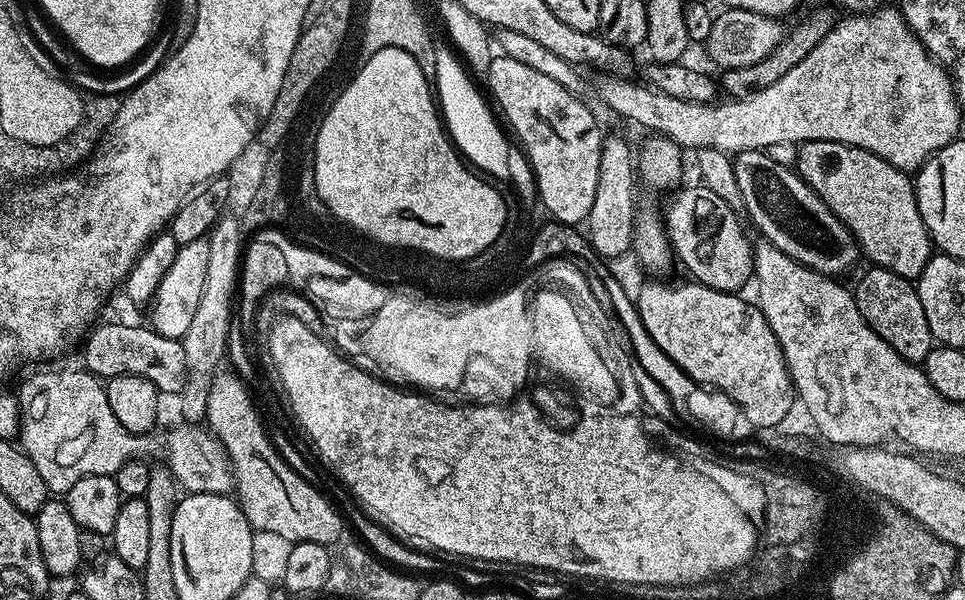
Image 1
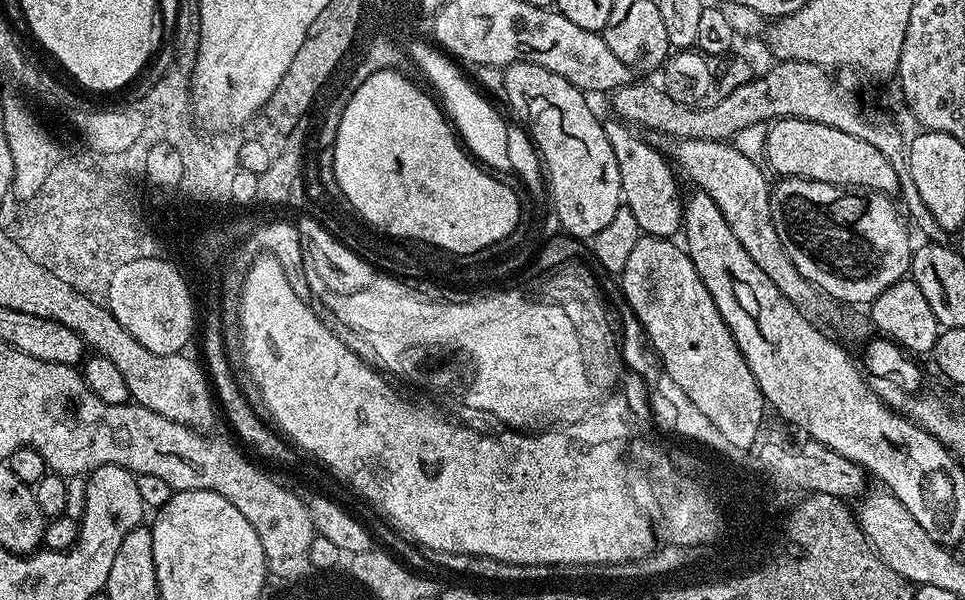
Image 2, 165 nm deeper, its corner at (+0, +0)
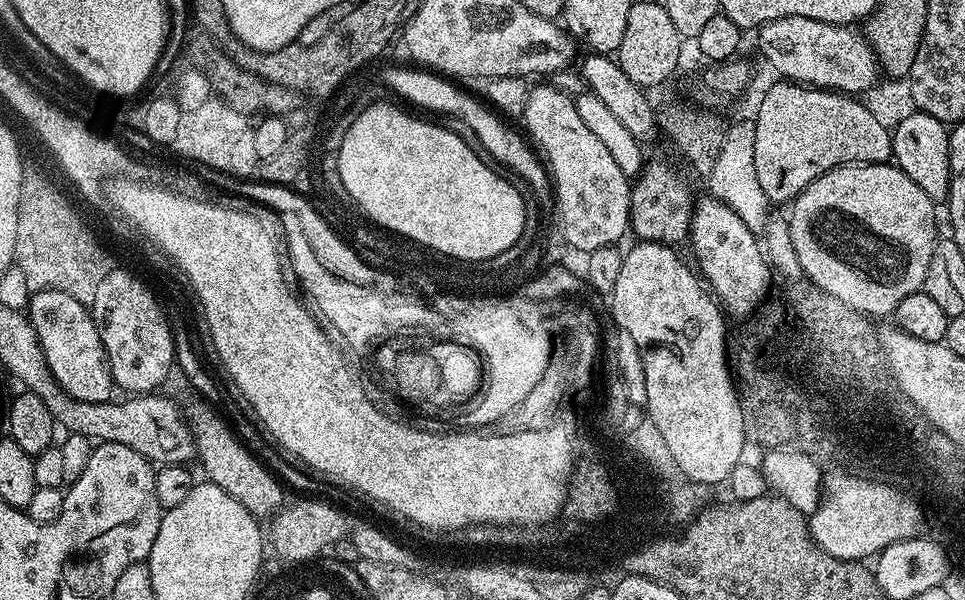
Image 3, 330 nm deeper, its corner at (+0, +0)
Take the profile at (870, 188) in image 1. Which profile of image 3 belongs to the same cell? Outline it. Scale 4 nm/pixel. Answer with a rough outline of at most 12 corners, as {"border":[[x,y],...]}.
{"border":[[780,78],[755,124],[773,205],[844,164],[892,160],[852,94]]}

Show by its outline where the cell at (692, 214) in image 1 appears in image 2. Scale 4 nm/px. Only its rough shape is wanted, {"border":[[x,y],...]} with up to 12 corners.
{"border":[[605,119],[623,203],[643,235],[675,237],[677,173],[627,123]]}

